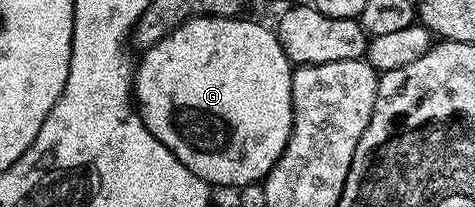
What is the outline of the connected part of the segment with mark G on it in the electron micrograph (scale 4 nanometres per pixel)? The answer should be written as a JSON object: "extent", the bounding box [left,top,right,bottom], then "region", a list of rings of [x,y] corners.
{"extent":[133,16,293,189],"region":[[[197,16],[181,27],[173,29],[171,34],[164,37],[159,43],[153,45],[148,51],[142,52],[143,59],[133,71],[133,99],[137,104],[139,115],[143,124],[180,159],[197,177],[201,177],[208,185],[215,183],[219,187],[232,187],[238,189],[246,183],[258,183],[266,180],[267,174],[275,167],[275,162],[283,156],[285,145],[291,136],[291,73],[293,64],[279,44],[278,34],[251,19],[244,17],[227,18],[225,16]]]}

